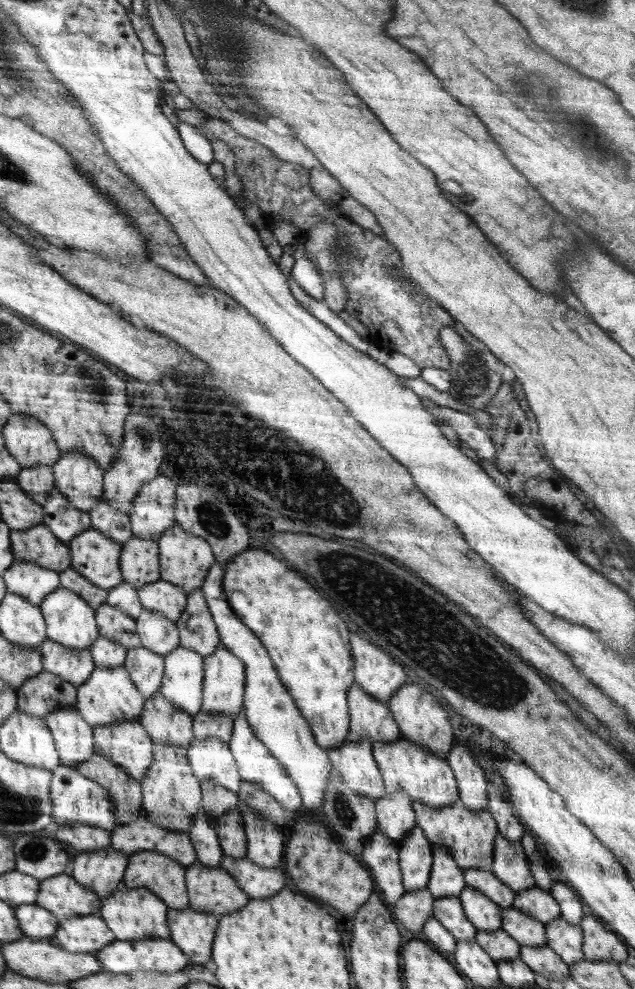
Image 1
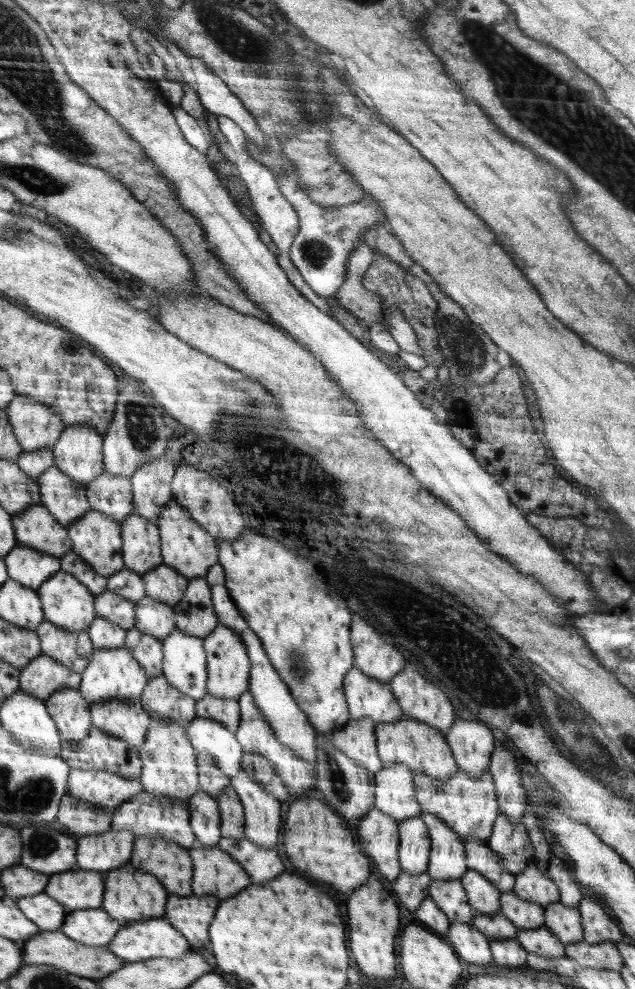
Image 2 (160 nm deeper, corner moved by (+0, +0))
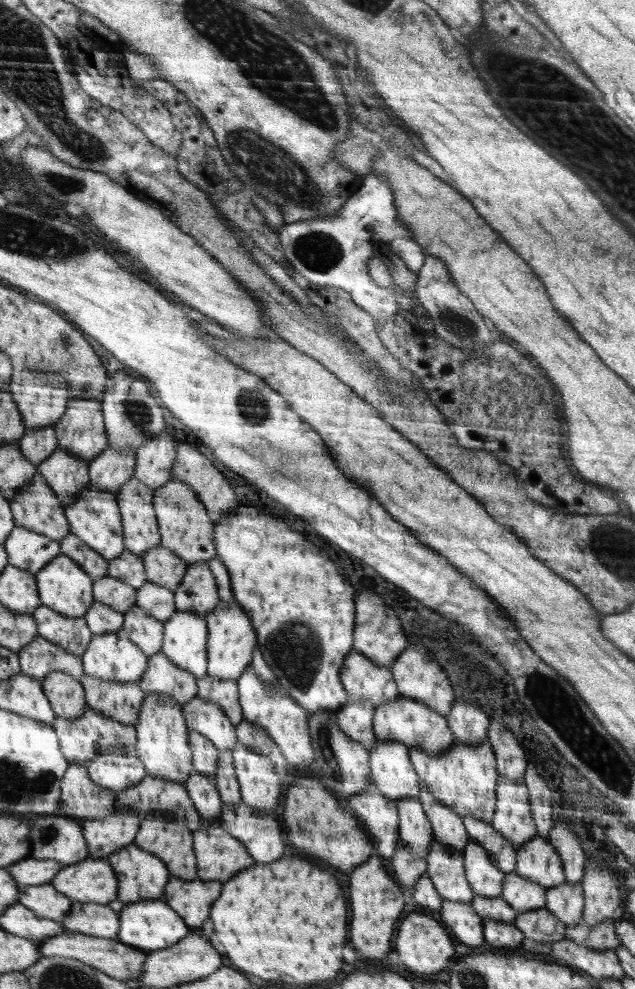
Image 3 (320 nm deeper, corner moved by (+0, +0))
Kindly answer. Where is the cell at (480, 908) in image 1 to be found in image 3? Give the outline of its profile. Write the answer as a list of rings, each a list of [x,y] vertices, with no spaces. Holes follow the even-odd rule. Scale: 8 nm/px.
[[[470,841],[462,855],[465,875],[473,893],[486,898],[500,897],[505,874],[492,862],[489,852]]]

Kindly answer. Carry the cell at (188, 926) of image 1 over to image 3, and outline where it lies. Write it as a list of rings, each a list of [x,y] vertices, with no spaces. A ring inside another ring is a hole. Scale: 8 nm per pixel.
[[[172,875],[162,900],[179,913],[188,928],[194,930],[200,928],[202,922],[208,918],[210,906],[220,896],[221,888],[222,883],[219,880],[204,882],[196,878],[189,881]]]

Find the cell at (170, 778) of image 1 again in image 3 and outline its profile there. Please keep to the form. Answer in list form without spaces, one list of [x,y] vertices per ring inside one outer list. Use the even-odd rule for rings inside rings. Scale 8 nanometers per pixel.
[[[146,693],[135,724],[138,732],[136,744],[140,760],[147,769],[147,776],[163,778],[185,786],[194,771],[194,756],[190,747],[190,731],[183,717],[181,705],[169,696]]]

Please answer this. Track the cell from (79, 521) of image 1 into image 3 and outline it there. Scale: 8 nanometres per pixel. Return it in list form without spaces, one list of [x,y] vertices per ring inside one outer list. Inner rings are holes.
[[[62,447],[57,448],[46,462],[37,464],[37,468],[65,506],[88,490],[90,465]]]

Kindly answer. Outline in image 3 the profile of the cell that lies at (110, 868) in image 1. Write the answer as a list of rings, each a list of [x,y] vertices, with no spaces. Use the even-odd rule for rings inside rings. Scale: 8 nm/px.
[[[115,810],[103,819],[86,819],[84,836],[92,859],[104,859],[130,846],[139,832],[141,822],[132,810]]]

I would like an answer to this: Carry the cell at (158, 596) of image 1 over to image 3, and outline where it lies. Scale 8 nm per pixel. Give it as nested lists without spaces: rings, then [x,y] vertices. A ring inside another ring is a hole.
[[[160,545],[152,548],[142,559],[147,582],[162,586],[166,590],[176,592],[186,578],[187,562]]]

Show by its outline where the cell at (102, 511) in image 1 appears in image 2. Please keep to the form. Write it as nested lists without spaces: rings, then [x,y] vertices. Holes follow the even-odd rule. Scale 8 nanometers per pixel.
[[[104,470],[96,480],[88,484],[87,499],[91,508],[104,513],[122,526],[128,513],[134,509],[130,478],[113,475]]]

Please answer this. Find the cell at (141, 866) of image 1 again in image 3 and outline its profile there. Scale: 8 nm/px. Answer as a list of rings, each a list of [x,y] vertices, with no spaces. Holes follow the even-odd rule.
[[[170,813],[150,814],[151,818],[144,819],[139,827],[134,843],[149,853],[160,857],[172,874],[182,880],[194,880],[198,878],[198,857],[195,855],[195,837],[192,830],[184,824],[174,822]]]

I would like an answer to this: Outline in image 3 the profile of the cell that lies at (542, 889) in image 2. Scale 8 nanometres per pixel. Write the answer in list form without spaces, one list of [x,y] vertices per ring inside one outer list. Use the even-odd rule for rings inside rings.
[[[536,838],[516,849],[518,873],[525,879],[540,884],[544,890],[565,882],[561,856],[556,852],[549,838]]]

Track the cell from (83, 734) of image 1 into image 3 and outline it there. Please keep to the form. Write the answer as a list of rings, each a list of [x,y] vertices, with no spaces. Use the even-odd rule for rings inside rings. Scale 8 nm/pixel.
[[[52,671],[41,680],[41,685],[56,717],[74,720],[86,714],[86,690],[76,677],[62,671]]]

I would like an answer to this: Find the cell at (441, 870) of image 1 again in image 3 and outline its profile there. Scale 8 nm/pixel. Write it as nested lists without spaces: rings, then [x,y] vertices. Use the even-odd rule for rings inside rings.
[[[419,781],[421,794],[419,796],[425,815],[431,822],[434,840],[441,842],[448,851],[462,855],[464,848],[470,842],[466,823],[463,817],[442,804],[436,797],[430,796],[426,785]]]

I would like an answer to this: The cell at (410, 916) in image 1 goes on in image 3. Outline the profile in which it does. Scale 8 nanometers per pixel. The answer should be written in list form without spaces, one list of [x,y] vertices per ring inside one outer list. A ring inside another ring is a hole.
[[[399,840],[396,845],[396,852],[389,862],[392,864],[393,874],[400,884],[413,889],[427,872],[427,860],[412,856],[402,840]]]

